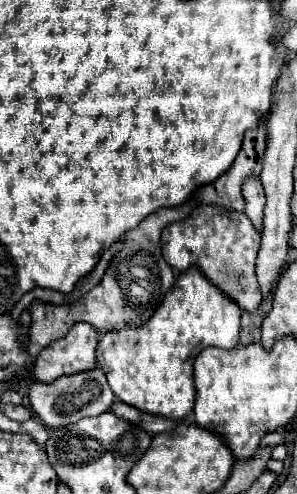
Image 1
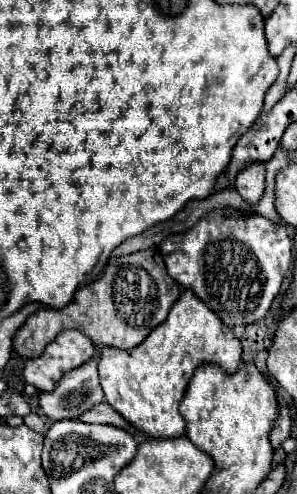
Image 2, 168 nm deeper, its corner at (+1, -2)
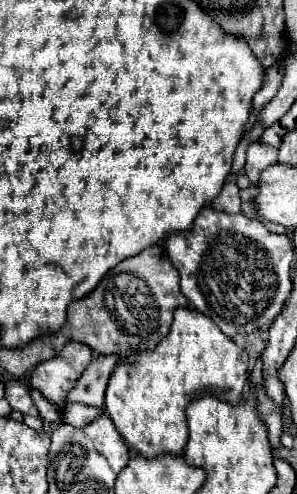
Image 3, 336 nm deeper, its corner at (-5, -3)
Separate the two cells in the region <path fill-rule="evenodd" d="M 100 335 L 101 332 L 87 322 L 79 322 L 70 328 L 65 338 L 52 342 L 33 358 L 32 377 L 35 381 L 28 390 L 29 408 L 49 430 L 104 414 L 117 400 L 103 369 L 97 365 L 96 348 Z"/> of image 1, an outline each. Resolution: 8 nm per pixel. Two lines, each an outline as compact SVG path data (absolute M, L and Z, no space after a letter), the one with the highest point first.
M87 322L75 324L65 338L52 342L33 358L33 379L51 383L61 376L86 372L98 367L96 348L100 342L100 335L101 332Z
M99 367L86 372L61 376L51 383L34 381L28 390L28 402L33 416L50 429L57 429L79 422L86 417L94 417L110 411L116 396L107 383L103 369Z

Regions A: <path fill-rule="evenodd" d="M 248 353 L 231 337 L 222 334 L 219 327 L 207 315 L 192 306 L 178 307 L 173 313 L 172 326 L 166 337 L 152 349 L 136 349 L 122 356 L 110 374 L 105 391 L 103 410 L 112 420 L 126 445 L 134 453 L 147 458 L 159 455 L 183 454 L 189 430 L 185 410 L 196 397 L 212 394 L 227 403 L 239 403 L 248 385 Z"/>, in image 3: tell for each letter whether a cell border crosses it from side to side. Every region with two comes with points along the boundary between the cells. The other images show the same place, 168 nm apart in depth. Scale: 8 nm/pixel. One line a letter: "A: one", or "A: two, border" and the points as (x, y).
A: one

